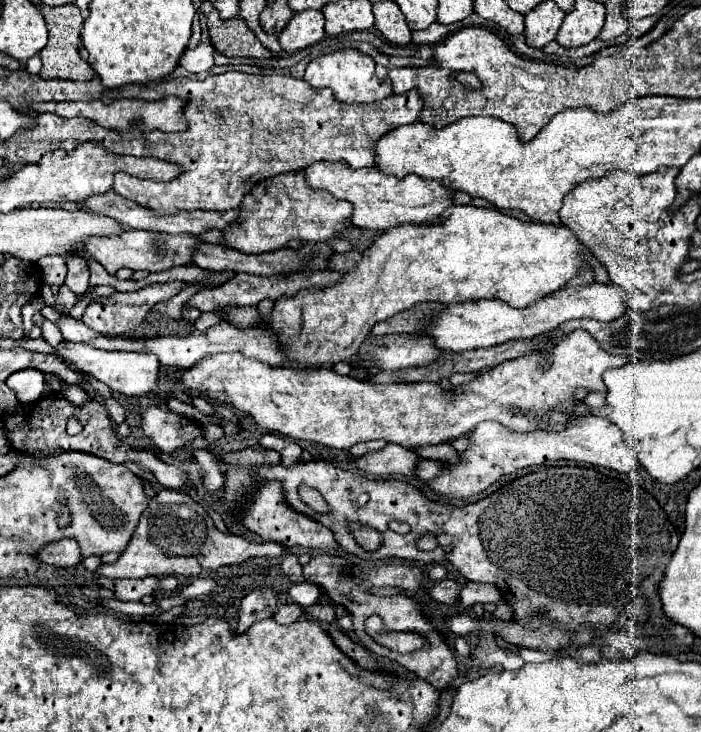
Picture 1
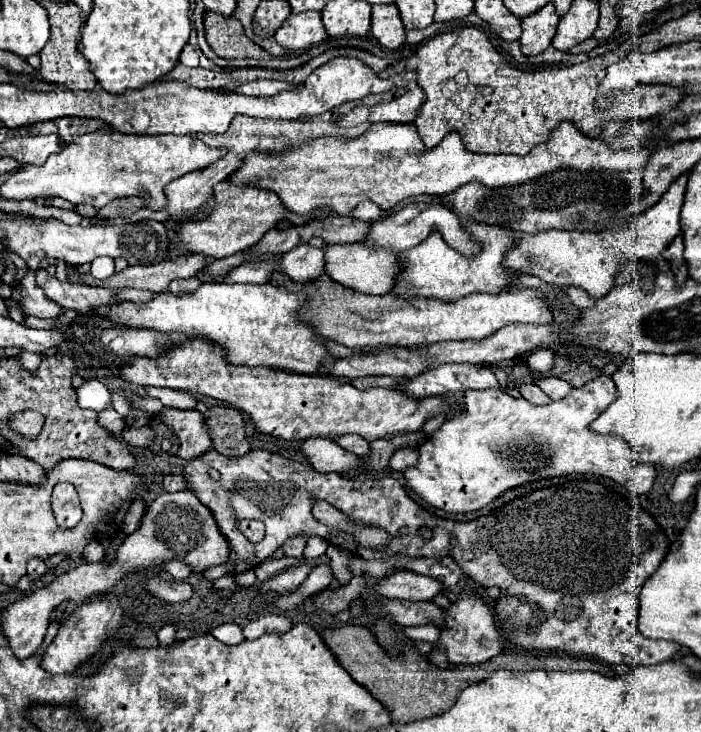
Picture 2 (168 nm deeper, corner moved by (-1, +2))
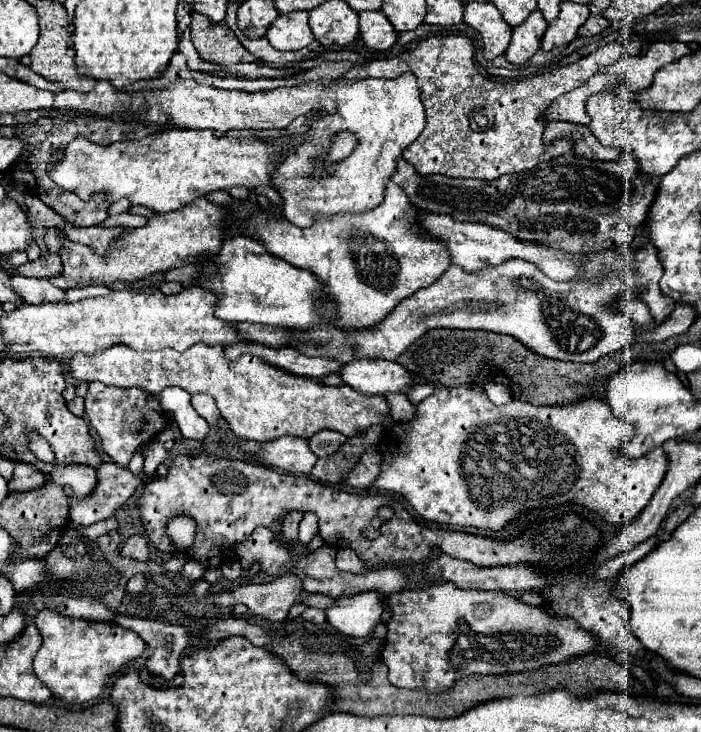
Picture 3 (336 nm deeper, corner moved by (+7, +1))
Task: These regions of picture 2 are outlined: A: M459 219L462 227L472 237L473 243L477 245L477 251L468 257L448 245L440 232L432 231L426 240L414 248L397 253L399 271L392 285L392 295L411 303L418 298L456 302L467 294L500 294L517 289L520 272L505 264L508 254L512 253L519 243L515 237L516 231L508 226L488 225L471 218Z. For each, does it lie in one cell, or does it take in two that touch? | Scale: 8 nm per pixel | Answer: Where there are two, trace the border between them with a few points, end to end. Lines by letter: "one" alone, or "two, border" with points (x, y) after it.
A: one

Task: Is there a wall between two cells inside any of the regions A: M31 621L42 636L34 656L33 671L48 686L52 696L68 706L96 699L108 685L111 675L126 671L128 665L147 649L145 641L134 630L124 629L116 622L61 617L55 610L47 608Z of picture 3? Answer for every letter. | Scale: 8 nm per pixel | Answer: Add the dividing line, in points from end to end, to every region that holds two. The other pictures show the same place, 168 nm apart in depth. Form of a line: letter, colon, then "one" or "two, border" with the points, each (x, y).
A: one

